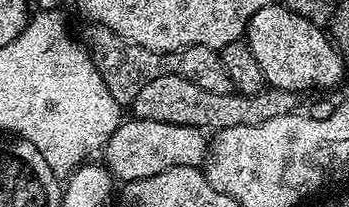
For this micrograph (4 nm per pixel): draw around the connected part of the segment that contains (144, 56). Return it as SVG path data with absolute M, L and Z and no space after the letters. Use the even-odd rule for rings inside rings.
M129 43L119 46L119 49L111 48L105 55L99 56L96 64L102 72L108 91L112 91L112 99L116 99L120 107L133 106L136 95L140 95L140 87L144 87L144 83L152 83L152 79L160 79L160 75L169 73L180 75L196 83L196 87L204 87L204 91L213 91L215 95L231 92L228 71L224 71L219 50L210 49L207 45L193 45L176 53L153 53L150 49Z

